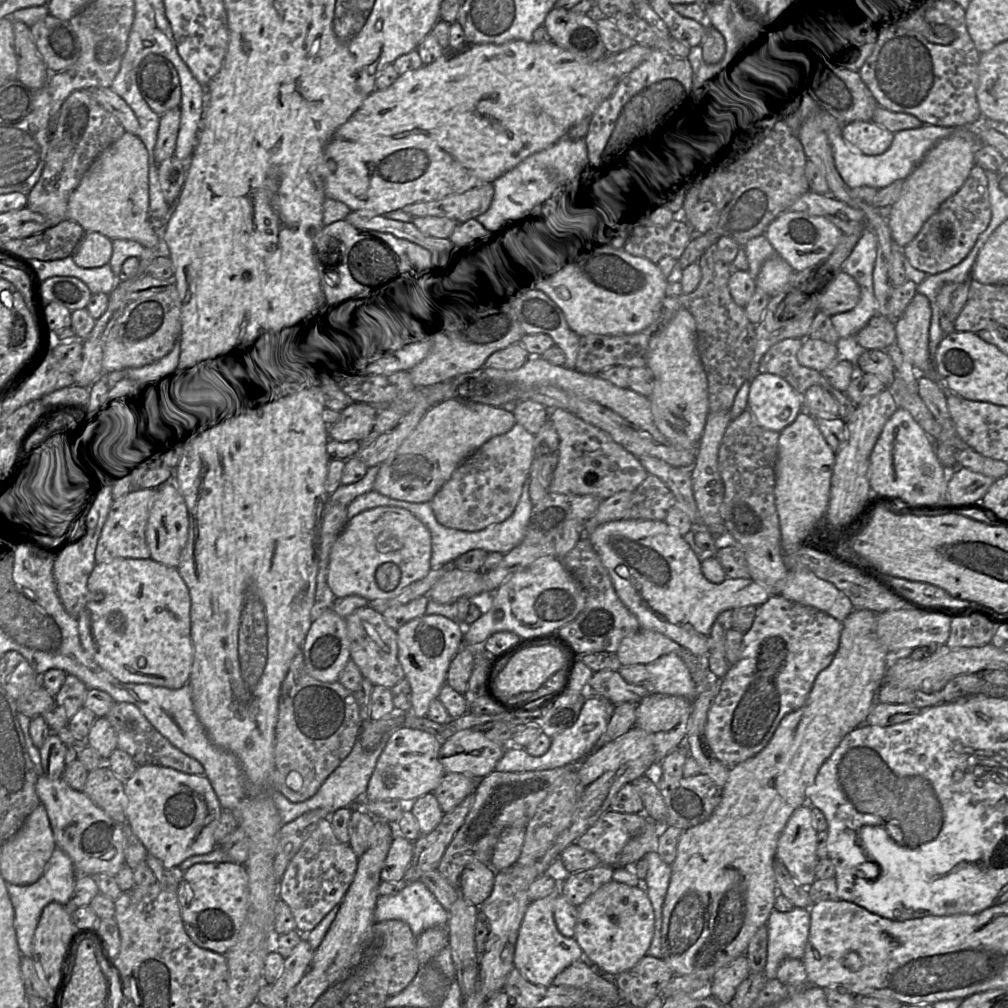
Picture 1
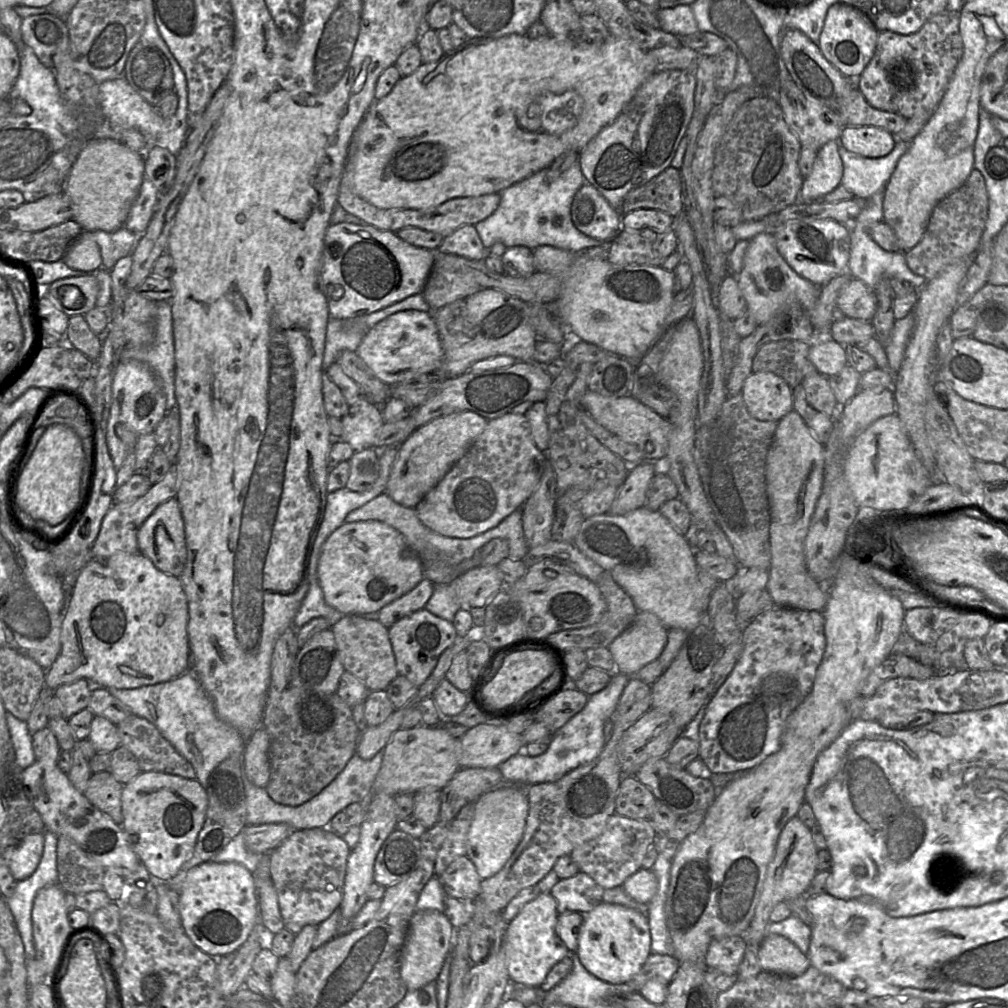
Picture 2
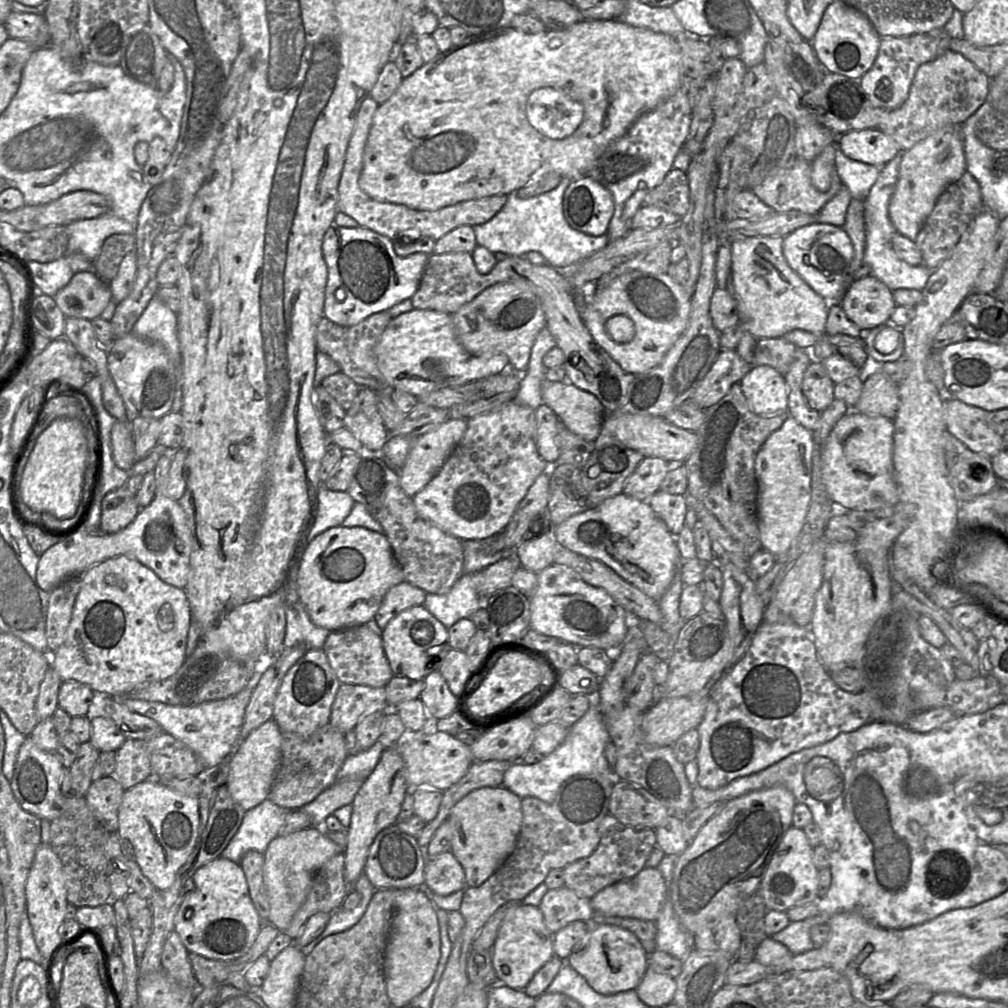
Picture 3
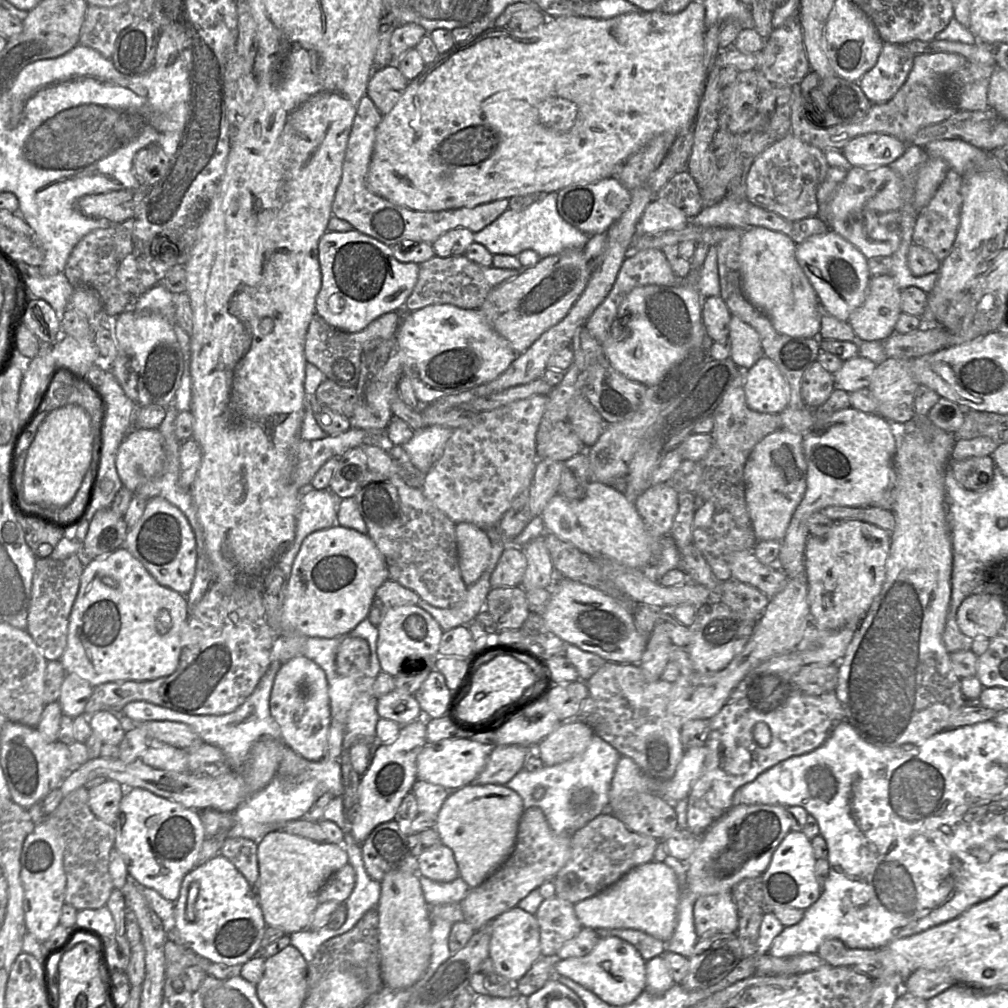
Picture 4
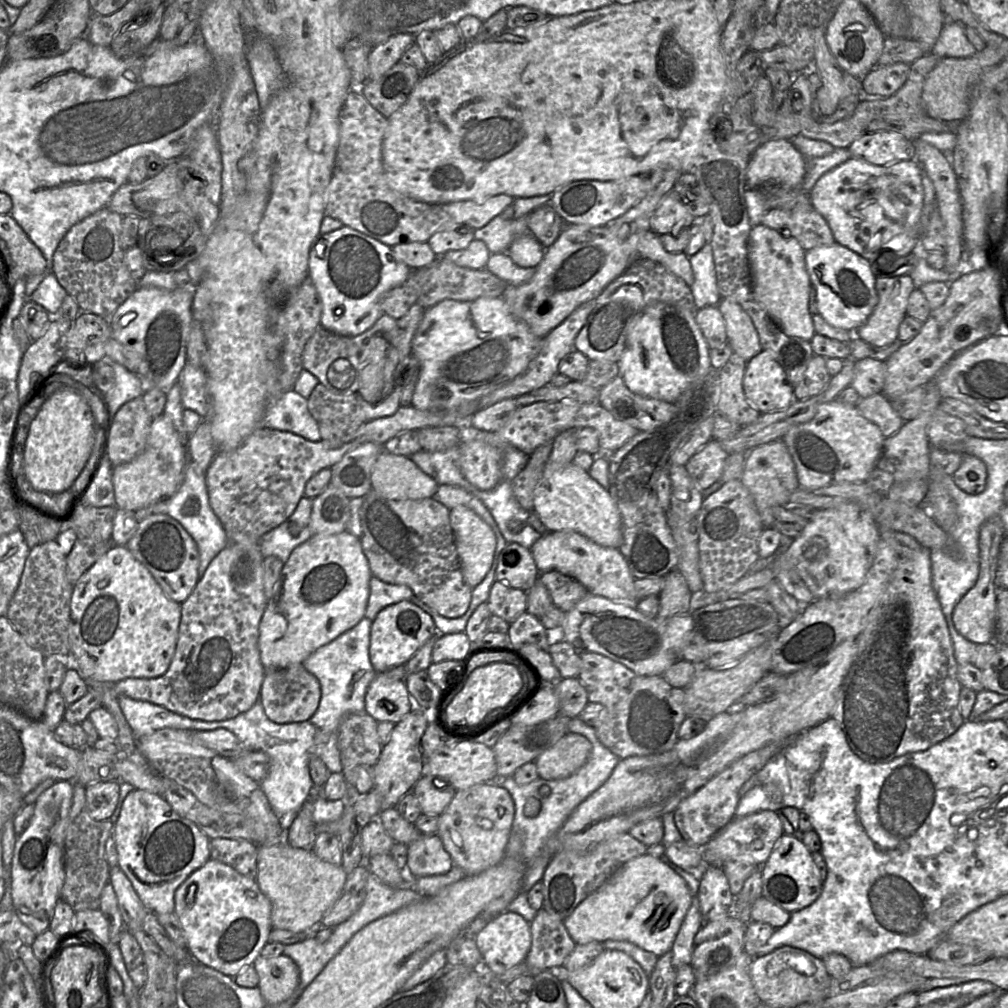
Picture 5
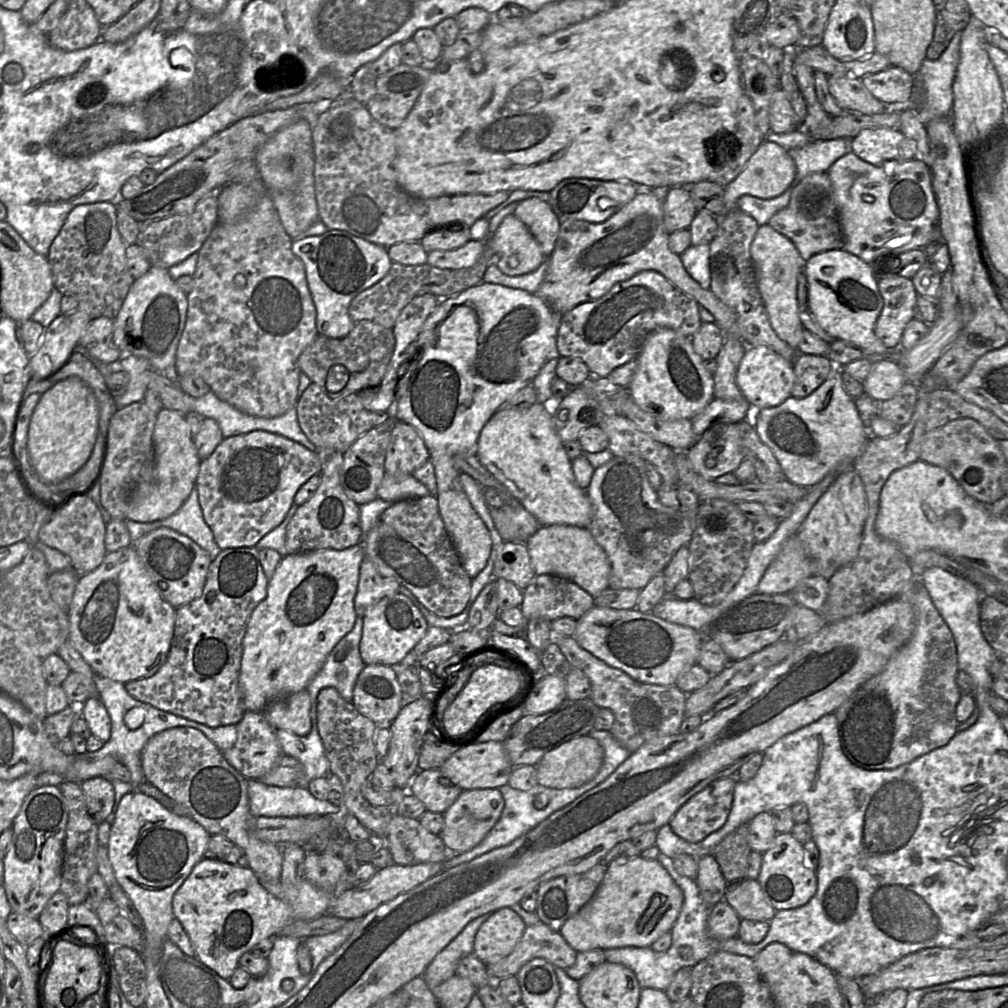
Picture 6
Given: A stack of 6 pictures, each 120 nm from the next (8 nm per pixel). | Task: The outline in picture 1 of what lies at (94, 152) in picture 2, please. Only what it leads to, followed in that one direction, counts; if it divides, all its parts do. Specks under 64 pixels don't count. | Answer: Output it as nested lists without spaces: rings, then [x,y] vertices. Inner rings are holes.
[[[126,132],[93,161],[71,193],[66,211],[67,219],[80,224],[85,232],[98,232],[110,239],[133,240],[145,248],[159,248],[161,235],[152,227],[149,218],[148,173],[148,152],[145,145],[138,135]]]

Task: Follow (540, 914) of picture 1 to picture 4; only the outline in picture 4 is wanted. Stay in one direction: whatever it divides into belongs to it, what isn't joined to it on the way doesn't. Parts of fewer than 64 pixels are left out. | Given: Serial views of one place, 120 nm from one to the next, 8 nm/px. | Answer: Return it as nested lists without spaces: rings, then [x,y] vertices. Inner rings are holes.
[[[515,906],[491,921],[489,958],[502,976],[515,984],[540,957],[540,932],[534,914]]]

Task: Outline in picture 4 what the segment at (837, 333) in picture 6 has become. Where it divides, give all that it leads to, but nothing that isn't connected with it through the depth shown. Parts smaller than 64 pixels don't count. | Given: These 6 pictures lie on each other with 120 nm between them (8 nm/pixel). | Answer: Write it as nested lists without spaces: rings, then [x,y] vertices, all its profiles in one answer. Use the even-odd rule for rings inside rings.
[[[831,229],[797,244],[795,256],[826,310],[839,320],[847,321],[866,297],[871,279],[867,258],[857,247]]]

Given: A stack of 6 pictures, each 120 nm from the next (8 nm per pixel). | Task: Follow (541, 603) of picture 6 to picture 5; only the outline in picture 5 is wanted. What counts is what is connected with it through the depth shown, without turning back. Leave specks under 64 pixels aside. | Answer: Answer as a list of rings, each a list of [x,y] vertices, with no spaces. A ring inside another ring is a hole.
[[[558,571],[540,573],[538,580],[547,588],[552,605],[563,612],[571,610],[589,593],[579,581]]]

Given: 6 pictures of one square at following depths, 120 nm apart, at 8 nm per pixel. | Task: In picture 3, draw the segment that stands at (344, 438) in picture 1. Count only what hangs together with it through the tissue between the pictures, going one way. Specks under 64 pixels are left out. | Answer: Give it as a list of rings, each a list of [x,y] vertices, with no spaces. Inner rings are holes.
[[[360,387],[352,407],[346,411],[344,418],[344,428],[372,451],[381,451],[390,437],[377,402],[378,394],[374,390]]]

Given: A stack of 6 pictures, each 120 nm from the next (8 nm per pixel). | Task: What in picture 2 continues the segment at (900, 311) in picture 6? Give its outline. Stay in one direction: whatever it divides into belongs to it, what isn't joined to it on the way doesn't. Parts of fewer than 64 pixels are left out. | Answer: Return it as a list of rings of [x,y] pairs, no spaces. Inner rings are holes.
[[[855,278],[841,289],[836,301],[836,308],[845,316],[864,321],[872,320],[876,306],[874,290]]]

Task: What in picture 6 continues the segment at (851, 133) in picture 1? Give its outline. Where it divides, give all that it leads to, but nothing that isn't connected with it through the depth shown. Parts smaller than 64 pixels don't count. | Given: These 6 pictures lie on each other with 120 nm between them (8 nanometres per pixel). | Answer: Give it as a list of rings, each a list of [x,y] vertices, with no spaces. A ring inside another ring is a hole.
[[[893,128],[865,129],[850,140],[850,151],[872,165],[914,159],[911,142]]]

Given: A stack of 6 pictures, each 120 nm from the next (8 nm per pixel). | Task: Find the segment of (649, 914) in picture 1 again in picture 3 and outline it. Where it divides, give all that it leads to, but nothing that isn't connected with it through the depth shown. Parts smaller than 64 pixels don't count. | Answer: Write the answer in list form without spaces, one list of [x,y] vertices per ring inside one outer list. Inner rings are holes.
[[[610,924],[591,925],[585,946],[570,954],[566,962],[598,993],[611,995],[636,989],[648,968],[648,955],[631,931]]]

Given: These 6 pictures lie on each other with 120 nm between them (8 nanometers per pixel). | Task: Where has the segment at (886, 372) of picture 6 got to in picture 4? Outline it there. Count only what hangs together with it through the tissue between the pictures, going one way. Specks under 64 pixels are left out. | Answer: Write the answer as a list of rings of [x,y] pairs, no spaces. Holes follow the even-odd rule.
[[[861,356],[843,361],[841,368],[833,374],[836,388],[850,393],[869,387],[875,367],[873,361]]]

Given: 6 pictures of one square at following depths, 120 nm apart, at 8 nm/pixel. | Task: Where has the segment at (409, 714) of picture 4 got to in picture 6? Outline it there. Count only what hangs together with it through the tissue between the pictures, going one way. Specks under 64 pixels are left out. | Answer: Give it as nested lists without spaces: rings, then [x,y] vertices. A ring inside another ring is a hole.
[[[366,665],[356,680],[351,703],[378,726],[389,726],[405,702],[394,667]]]

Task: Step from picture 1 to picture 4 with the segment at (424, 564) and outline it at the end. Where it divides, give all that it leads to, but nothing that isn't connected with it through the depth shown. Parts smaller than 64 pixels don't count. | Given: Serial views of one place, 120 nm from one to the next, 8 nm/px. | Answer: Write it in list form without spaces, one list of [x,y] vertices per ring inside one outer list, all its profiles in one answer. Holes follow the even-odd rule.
[[[337,524],[308,535],[295,558],[287,583],[280,634],[296,632],[310,638],[328,639],[347,635],[368,618],[376,590],[388,579],[385,560],[368,535]]]

